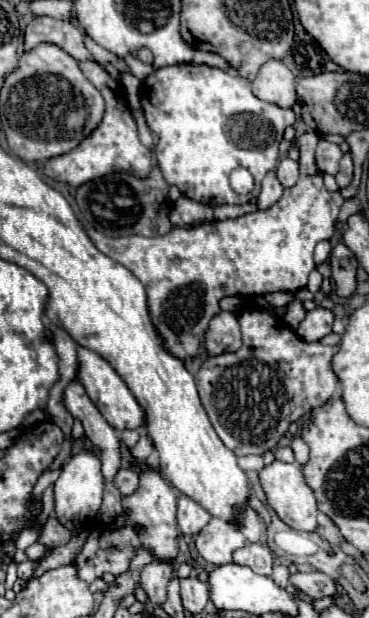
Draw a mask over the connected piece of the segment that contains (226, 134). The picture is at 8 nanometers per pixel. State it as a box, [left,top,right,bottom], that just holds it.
[141,63,295,205]

